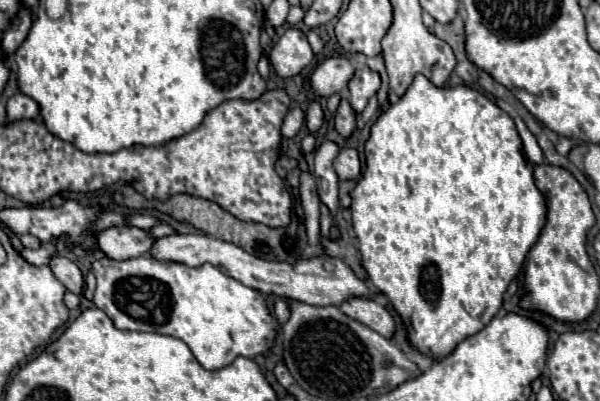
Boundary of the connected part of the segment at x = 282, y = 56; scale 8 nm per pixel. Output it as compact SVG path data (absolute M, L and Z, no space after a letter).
M288 28L274 44L268 58L278 76L290 78L290 76L296 76L302 68L306 68L312 62L314 52L308 40L304 38L302 30Z

